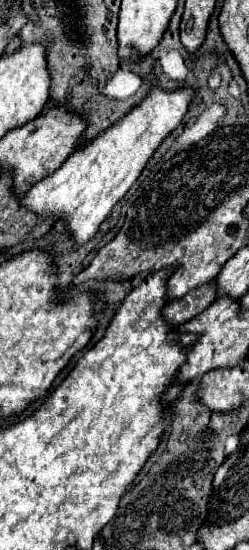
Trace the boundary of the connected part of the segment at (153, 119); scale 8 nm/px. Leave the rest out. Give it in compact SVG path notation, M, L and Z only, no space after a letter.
M195 86L179 90L151 88L151 92L137 106L133 106L125 118L115 122L93 140L85 142L67 158L67 162L63 162L63 166L27 190L23 204L37 216L57 214L59 220L69 224L75 246L83 246L95 236L99 224L109 216L111 208L141 176L159 144L181 124L193 98Z

